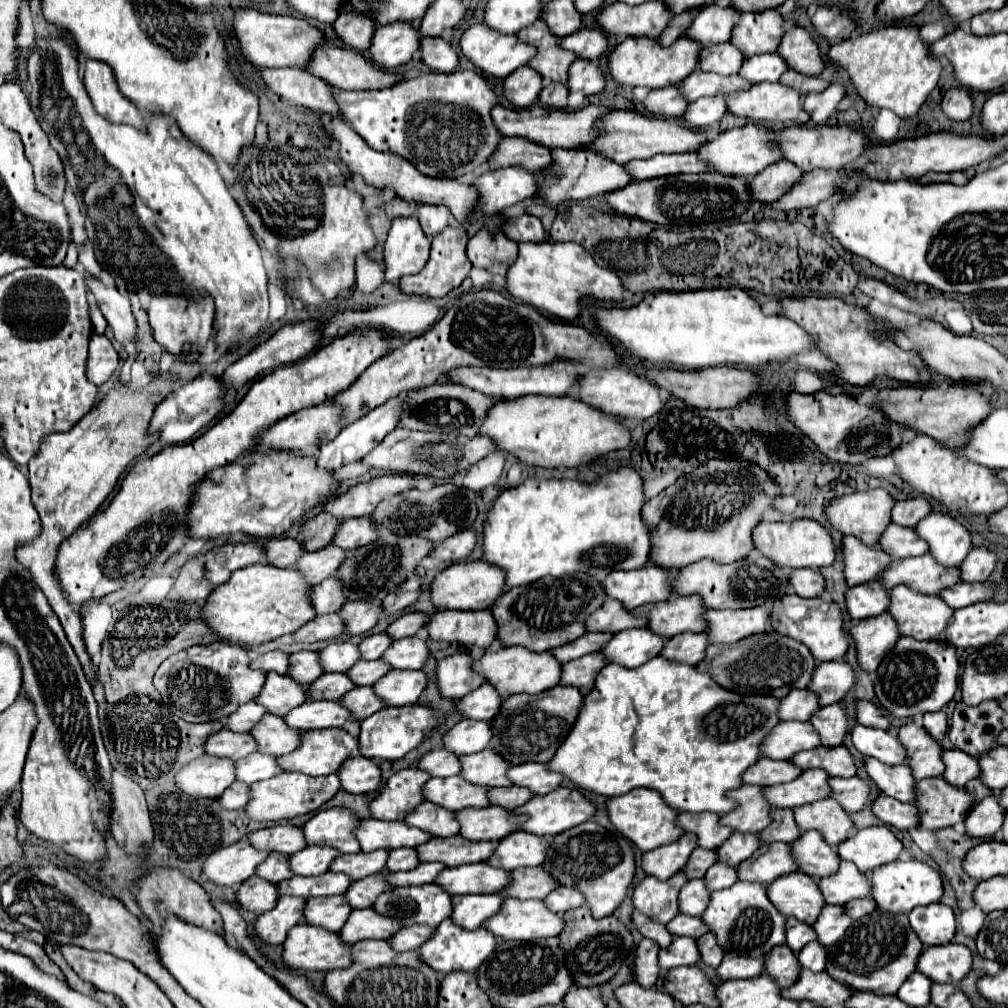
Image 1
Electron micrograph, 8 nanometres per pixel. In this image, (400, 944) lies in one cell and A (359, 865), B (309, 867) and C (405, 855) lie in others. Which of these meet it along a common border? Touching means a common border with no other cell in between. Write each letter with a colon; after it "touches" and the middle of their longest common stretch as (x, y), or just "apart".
A: apart
B: apart
C: apart

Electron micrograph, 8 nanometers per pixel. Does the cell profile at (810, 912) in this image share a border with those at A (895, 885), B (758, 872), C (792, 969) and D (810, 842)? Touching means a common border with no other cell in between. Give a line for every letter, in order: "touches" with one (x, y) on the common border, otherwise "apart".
A: apart
B: touches (782, 875)
C: apart
D: touches (807, 874)

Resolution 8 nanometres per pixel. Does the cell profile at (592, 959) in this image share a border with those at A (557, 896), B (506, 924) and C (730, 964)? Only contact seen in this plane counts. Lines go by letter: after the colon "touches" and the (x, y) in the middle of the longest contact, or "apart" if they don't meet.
A: touches (574, 908)
B: touches (561, 925)
C: apart

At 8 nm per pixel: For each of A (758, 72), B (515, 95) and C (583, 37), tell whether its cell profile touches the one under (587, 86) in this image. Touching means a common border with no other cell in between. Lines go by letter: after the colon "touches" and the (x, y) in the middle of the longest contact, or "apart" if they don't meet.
A: apart
B: apart
C: touches (586, 60)

